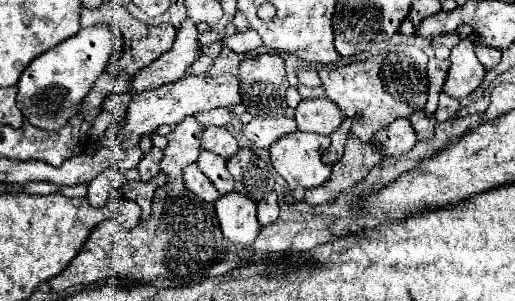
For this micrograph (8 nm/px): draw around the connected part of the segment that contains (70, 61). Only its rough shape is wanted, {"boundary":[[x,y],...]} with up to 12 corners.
{"boundary":[[108,25],[80,29],[42,53],[18,81],[26,121],[68,123],[110,57]]}

